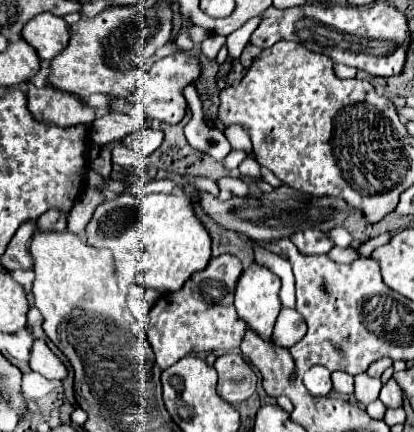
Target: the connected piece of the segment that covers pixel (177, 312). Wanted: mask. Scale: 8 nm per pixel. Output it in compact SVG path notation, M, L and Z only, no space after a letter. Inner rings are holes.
M222 254L212 258L200 274L192 274L182 290L160 296L150 310L148 324L148 340L160 370L166 370L188 354L228 352L240 346L246 334L246 322L234 310L234 290L240 276L242 262L232 254Z

